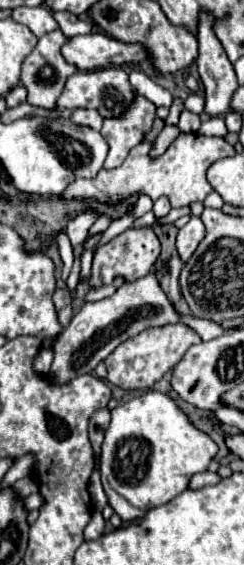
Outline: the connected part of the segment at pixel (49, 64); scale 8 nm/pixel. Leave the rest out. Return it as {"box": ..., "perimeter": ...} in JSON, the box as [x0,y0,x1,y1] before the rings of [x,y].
{"box":[21,29,77,111],"perimeter":[[[57,29],[53,33],[47,33],[39,39],[37,47],[33,49],[33,53],[25,59],[23,69],[21,69],[21,83],[27,89],[27,103],[31,103],[33,107],[45,109],[45,111],[53,111],[57,109],[57,97],[61,95],[65,81],[69,75],[73,75],[77,71],[75,65],[69,65],[63,57],[61,57],[61,45],[67,41],[67,37]]]}

